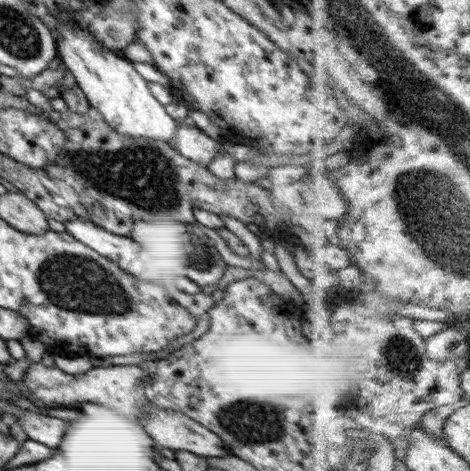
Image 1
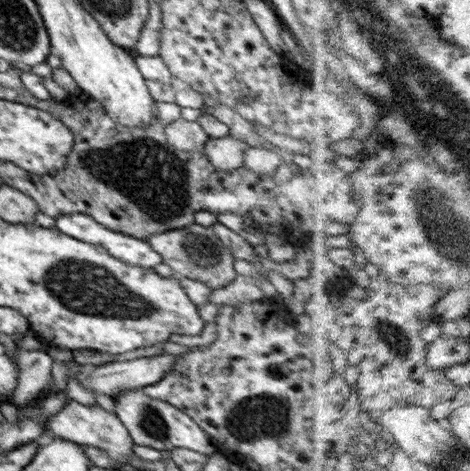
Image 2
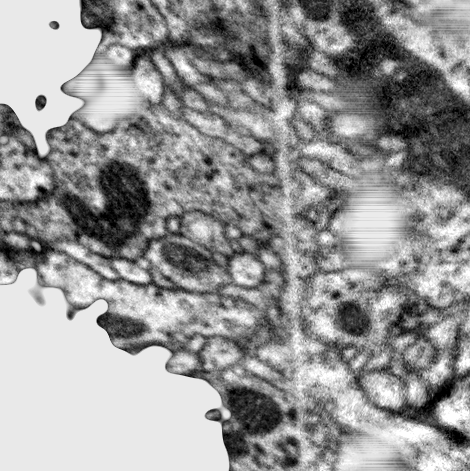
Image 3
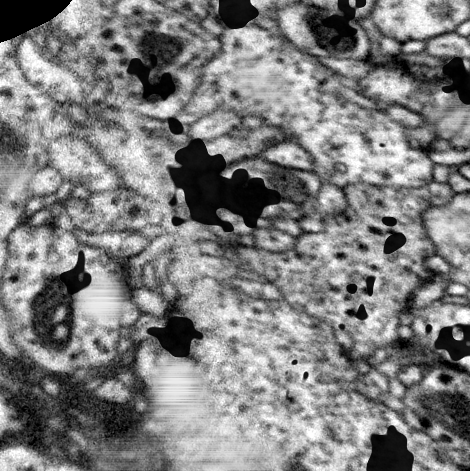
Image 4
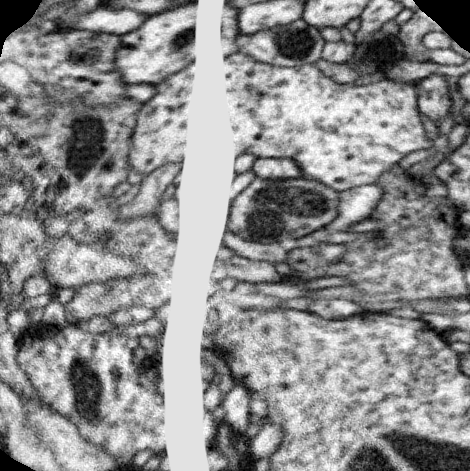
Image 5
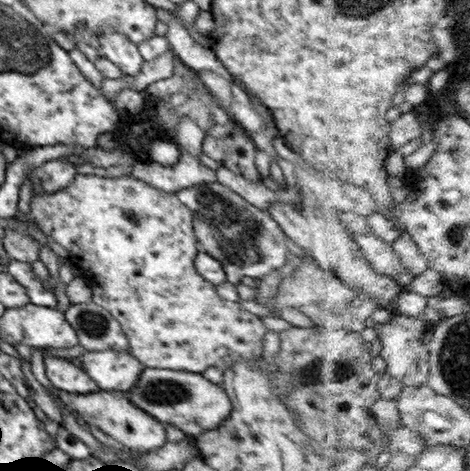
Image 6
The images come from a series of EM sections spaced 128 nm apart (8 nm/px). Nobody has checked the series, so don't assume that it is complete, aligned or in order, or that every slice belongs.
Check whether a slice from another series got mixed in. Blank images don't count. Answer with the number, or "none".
none

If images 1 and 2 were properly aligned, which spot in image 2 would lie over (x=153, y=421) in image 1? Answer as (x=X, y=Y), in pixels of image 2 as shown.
(x=153, y=421)

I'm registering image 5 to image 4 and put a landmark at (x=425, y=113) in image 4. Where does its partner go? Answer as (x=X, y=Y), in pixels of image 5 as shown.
(x=389, y=78)

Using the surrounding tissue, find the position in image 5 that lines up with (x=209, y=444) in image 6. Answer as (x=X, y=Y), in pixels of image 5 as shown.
(x=104, y=44)

